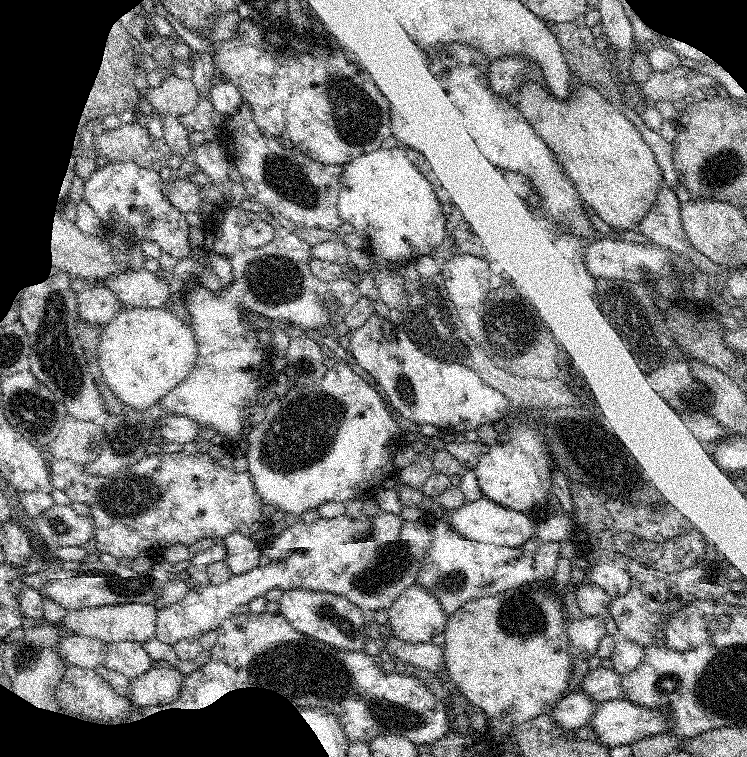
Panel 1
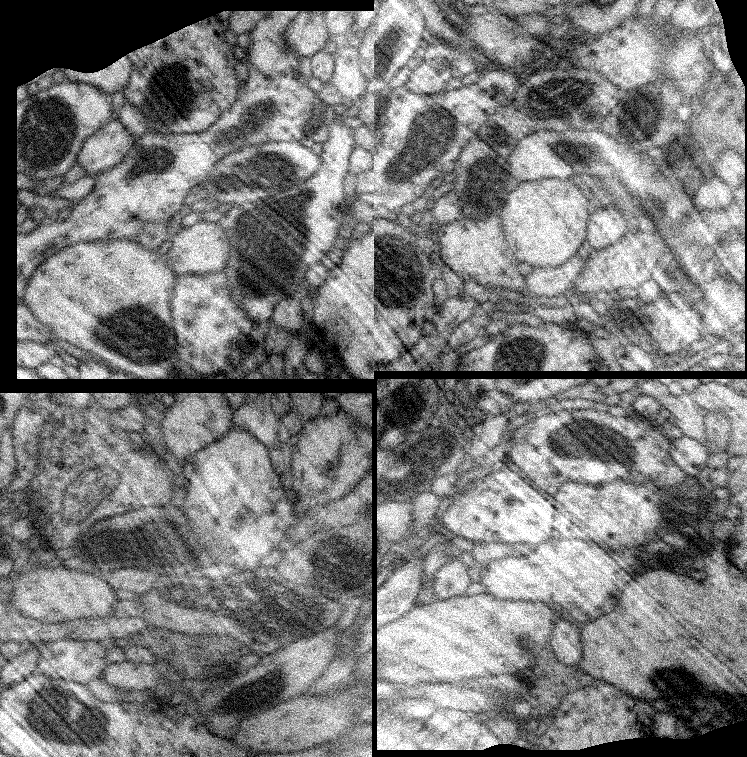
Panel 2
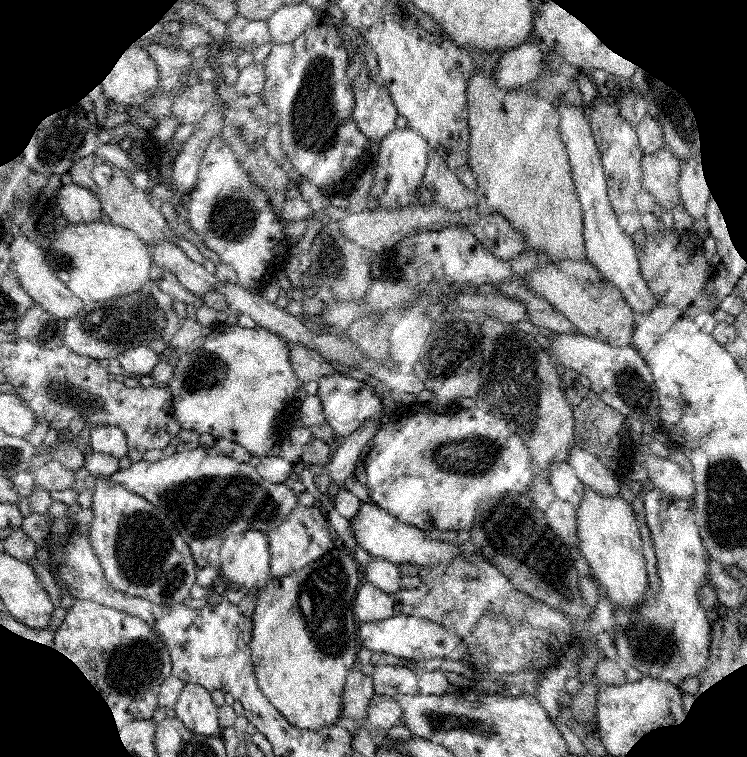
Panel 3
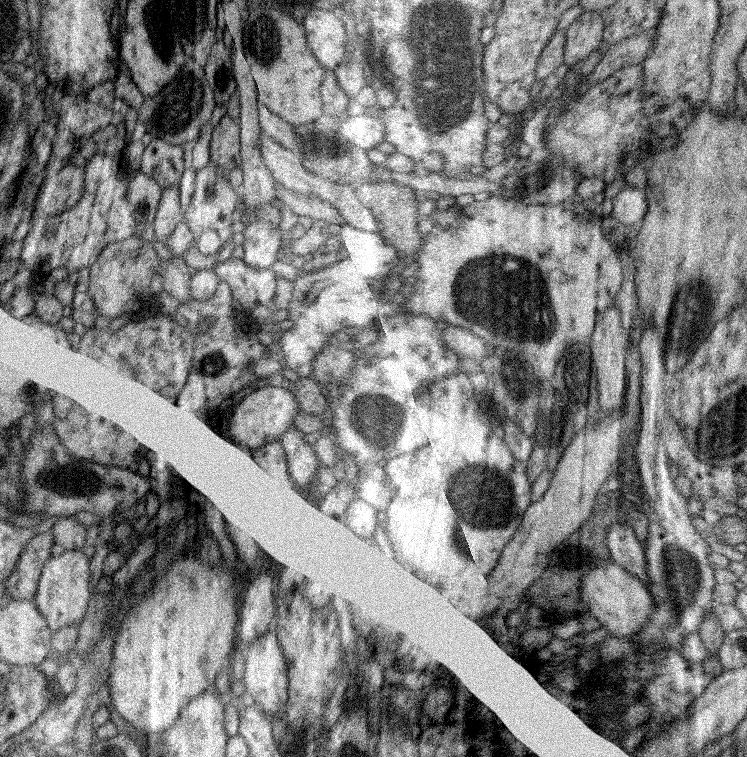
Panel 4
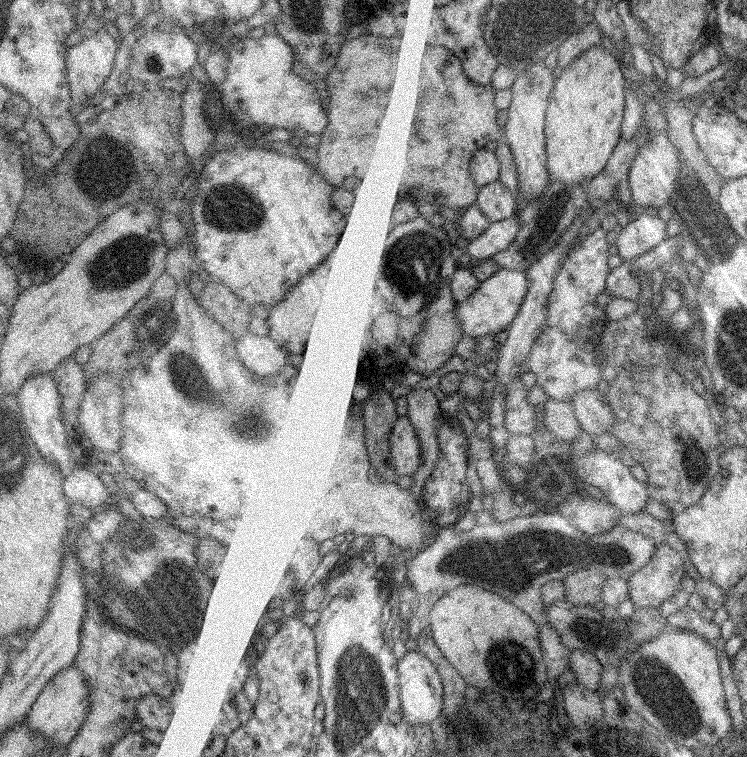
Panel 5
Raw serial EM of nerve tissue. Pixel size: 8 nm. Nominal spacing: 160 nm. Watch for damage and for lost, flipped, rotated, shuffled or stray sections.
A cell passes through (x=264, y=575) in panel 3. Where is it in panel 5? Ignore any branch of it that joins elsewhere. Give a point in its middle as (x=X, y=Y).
(x=496, y=301)

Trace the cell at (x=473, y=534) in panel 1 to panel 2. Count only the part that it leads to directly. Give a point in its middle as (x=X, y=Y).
(x=203, y=408)

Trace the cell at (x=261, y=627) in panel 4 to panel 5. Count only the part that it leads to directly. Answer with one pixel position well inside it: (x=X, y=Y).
(x=496, y=202)

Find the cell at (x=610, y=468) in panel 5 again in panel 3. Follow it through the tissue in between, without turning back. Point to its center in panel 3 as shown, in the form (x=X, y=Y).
(x=12, y=418)

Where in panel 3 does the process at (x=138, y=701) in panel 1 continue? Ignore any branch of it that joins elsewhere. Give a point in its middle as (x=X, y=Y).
(x=19, y=587)

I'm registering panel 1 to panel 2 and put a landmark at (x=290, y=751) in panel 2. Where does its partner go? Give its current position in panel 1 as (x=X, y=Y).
(x=720, y=206)

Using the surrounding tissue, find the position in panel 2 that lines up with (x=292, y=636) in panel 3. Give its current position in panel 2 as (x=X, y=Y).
(x=108, y=299)

